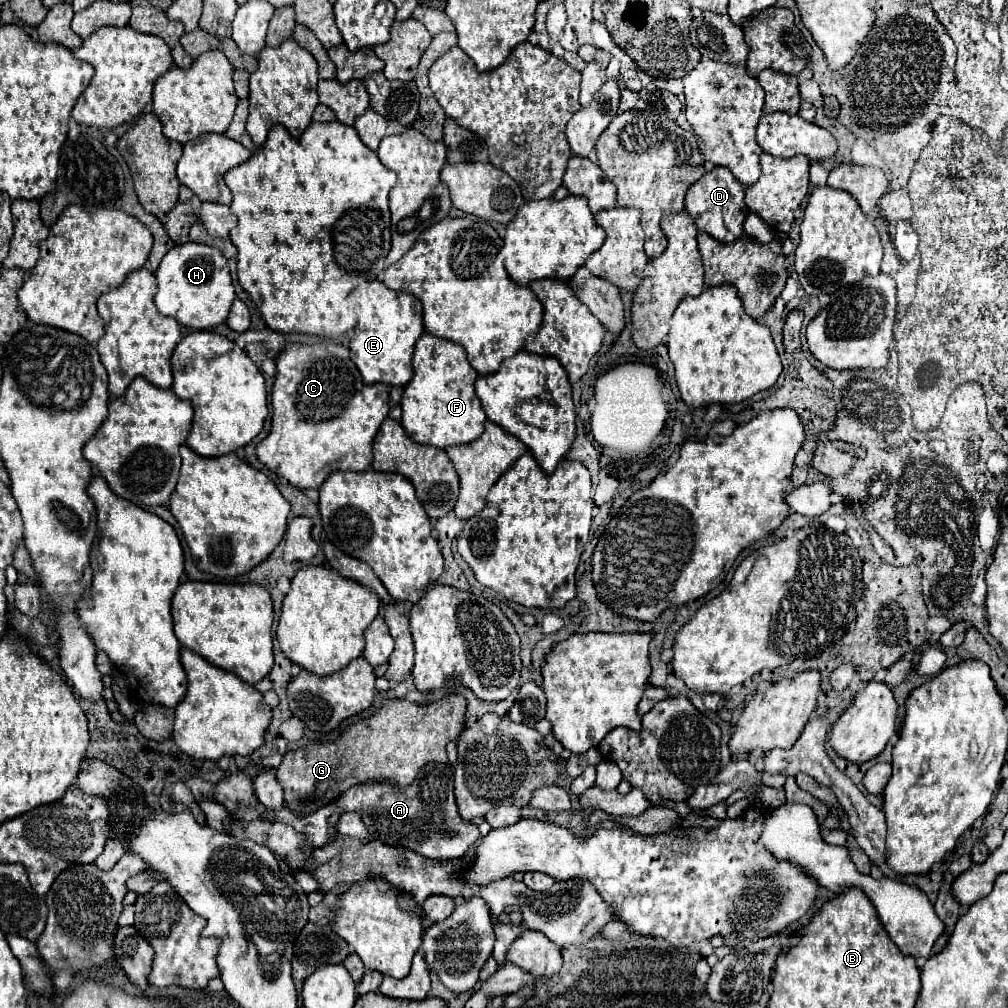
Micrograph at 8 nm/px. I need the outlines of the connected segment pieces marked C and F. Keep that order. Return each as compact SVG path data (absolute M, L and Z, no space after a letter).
M291 343L275 359L277 375L271 391L271 431L257 445L257 459L279 477L285 477L297 489L319 489L331 471L365 471L371 465L373 437L389 413L387 385L365 385L361 373L349 357L349 349L341 343Z
M423 333L415 343L413 379L405 385L401 397L401 425L405 433L417 443L435 445L439 449L475 441L483 433L487 419L473 389L475 379L477 373L469 365L461 345Z

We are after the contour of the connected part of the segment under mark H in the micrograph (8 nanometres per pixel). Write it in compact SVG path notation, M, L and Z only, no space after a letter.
M201 243L175 245L161 259L157 269L157 295L155 305L161 315L177 319L181 325L191 329L209 329L223 323L229 315L231 303L235 299L235 289L231 283L229 263L223 253L215 247Z

